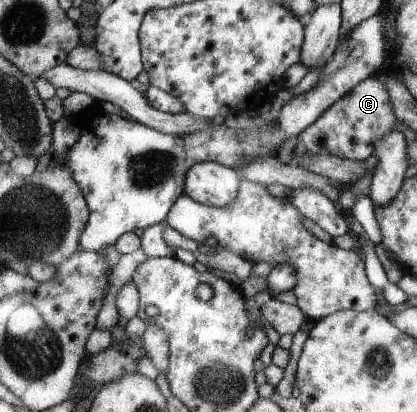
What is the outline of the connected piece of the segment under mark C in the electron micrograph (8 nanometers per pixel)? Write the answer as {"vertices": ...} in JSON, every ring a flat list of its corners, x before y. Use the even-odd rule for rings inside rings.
{"vertices":[[374,77,359,82,347,95,338,98,317,121,298,134,291,165,297,165,306,155,365,161,374,154,375,142,395,131,395,124,399,122,389,91]]}

